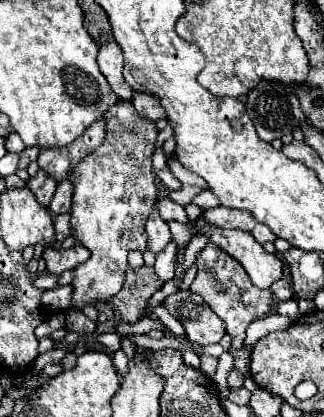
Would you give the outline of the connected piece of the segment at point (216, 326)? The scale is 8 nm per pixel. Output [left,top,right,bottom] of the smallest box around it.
[164,292,226,344]

